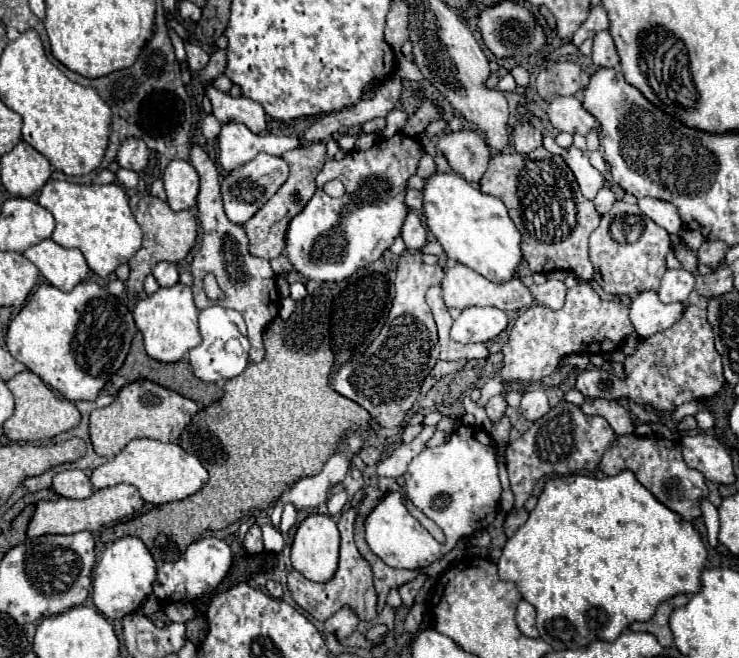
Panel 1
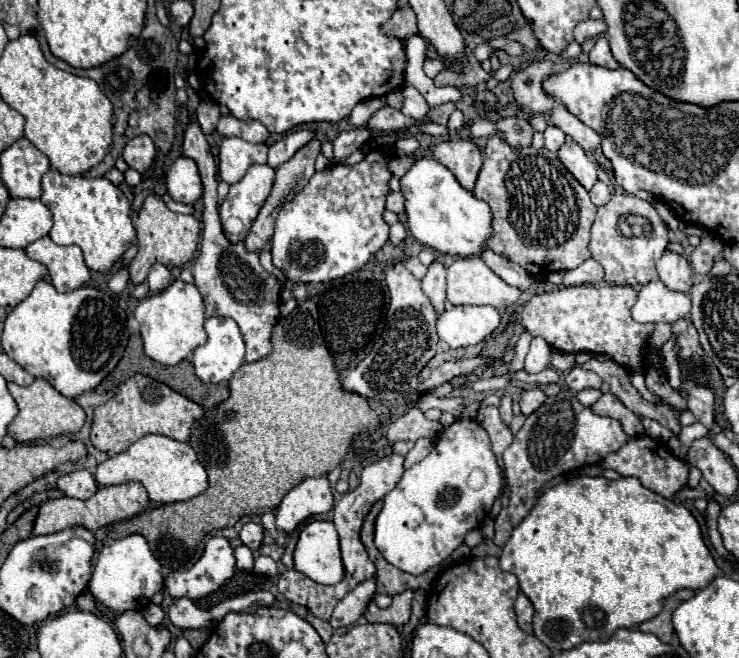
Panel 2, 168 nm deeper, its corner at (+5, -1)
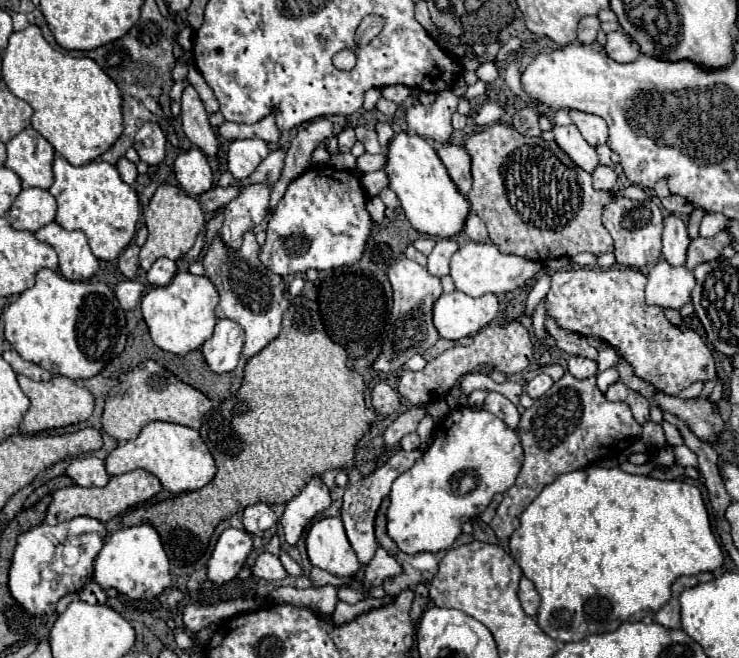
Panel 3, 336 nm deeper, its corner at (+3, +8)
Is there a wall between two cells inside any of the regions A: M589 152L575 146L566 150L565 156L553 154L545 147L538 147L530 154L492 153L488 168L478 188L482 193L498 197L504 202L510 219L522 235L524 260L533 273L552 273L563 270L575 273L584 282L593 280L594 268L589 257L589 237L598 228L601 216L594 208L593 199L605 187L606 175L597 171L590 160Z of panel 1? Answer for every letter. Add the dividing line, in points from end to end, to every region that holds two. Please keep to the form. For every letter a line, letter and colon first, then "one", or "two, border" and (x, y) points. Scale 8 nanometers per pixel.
A: two, border (563, 156), (563, 160), (579, 186), (579, 191), (586, 198), (592, 200)

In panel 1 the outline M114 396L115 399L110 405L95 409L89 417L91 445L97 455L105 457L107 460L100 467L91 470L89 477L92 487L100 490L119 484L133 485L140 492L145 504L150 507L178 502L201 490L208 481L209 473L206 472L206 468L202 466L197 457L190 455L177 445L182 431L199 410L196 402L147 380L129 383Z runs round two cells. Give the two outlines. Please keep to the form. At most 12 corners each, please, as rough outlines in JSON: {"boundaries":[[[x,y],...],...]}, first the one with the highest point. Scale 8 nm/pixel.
{"boundaries":[[[147,380],[89,417],[113,459],[133,439],[177,442],[199,406]],[[138,438],[91,470],[95,490],[133,485],[178,502],[209,473],[177,442]]]}

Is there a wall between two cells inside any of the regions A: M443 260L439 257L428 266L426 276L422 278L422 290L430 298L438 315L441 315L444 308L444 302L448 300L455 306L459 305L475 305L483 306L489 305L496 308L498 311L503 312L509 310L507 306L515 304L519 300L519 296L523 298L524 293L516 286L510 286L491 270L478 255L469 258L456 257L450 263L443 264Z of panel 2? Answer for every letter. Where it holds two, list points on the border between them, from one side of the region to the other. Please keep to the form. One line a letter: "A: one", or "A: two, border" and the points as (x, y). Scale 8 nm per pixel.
A: two, border (447, 264), (445, 267), (446, 299)

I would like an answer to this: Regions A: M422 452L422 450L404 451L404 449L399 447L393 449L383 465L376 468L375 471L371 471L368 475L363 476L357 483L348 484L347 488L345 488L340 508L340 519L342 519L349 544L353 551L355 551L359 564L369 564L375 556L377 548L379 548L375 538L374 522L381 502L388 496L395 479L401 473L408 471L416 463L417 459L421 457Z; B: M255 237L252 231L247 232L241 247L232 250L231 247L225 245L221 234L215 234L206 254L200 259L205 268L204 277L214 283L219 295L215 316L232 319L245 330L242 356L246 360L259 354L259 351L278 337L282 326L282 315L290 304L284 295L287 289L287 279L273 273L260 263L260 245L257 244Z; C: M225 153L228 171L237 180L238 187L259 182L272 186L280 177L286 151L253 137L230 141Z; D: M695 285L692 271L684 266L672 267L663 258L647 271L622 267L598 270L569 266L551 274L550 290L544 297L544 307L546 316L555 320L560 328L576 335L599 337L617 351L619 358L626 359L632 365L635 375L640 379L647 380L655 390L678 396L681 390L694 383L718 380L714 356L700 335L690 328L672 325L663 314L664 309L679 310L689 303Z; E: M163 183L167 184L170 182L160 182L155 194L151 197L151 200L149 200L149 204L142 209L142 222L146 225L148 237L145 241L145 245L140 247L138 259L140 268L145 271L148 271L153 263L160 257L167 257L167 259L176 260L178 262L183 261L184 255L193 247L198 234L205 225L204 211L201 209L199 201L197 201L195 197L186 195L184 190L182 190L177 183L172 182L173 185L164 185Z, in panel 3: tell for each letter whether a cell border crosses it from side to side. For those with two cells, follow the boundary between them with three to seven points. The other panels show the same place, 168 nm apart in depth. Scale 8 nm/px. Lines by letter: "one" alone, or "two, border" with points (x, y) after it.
A: one
B: one
C: two, border (271, 146), (262, 161), (245, 178), (238, 182)
D: two, border (645, 271), (644, 301), (649, 305), (660, 306), (663, 309)
E: one

